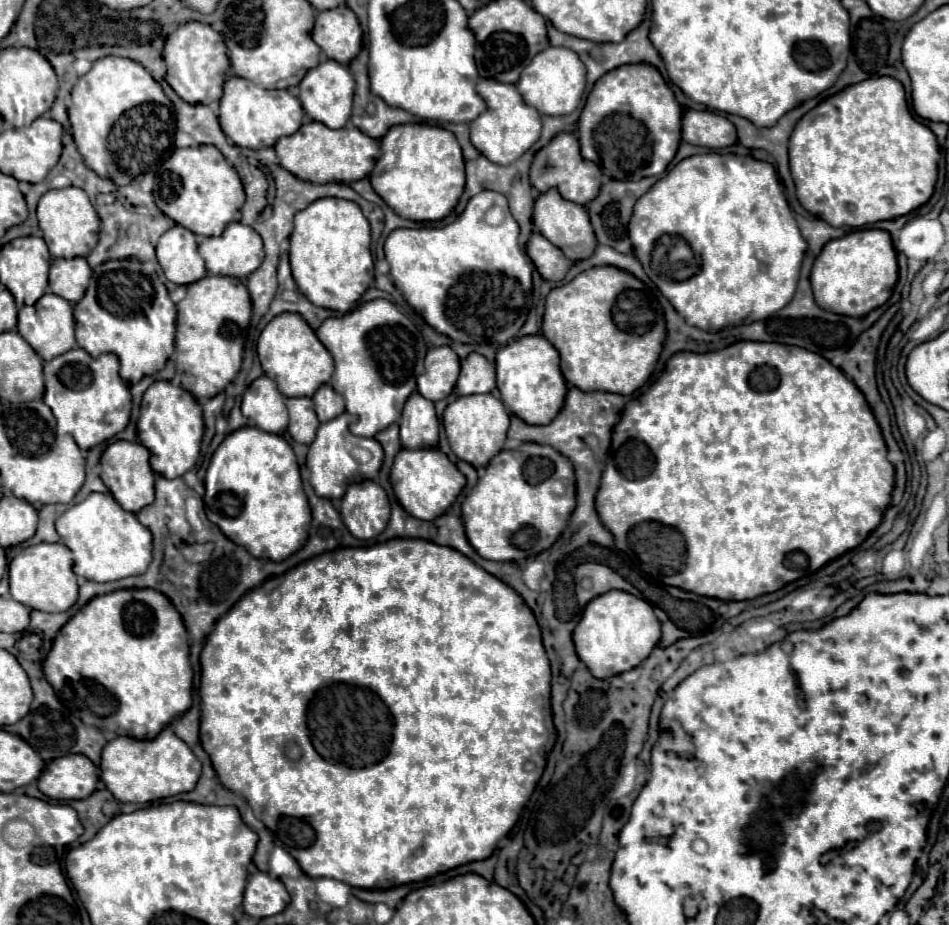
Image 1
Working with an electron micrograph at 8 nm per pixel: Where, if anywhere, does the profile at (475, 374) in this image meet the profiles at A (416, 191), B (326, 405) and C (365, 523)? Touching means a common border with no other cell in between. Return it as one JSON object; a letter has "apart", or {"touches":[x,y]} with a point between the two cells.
{"A":"apart","B":"apart","C":"apart"}

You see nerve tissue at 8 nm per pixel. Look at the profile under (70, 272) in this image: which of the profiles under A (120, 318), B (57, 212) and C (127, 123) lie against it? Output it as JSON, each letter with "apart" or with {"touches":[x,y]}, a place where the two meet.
{"A":{"touches":[85,288]},"B":{"touches":[69,258]},"C":"apart"}

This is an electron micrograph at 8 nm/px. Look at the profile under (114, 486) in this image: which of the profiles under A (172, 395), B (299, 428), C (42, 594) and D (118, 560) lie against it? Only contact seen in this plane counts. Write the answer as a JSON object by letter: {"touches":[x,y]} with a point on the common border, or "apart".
{"A":{"touches":[149,455]},"B":"apart","C":"apart","D":{"touches":[120,504]}}

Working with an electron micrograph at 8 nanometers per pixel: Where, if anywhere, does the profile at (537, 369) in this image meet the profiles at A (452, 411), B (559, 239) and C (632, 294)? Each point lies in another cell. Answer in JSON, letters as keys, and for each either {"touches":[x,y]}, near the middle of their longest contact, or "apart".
{"A":{"touches":[503,403]},"B":"apart","C":{"touches":[559,357]}}

